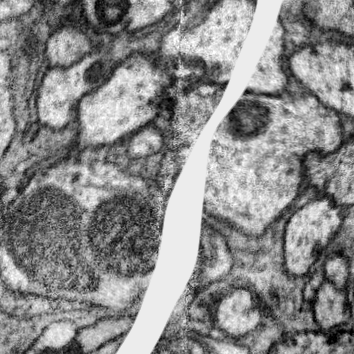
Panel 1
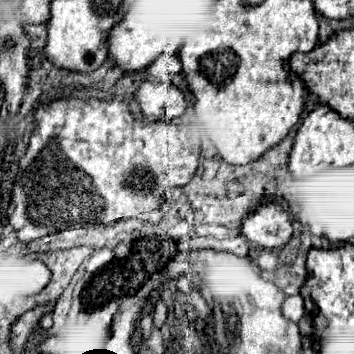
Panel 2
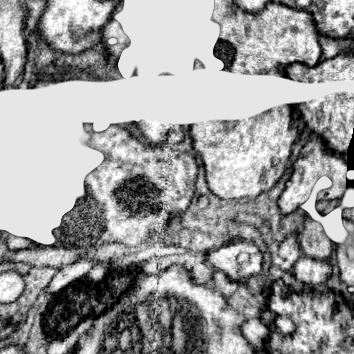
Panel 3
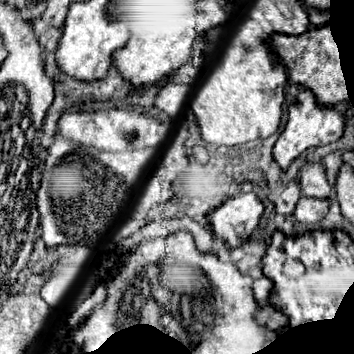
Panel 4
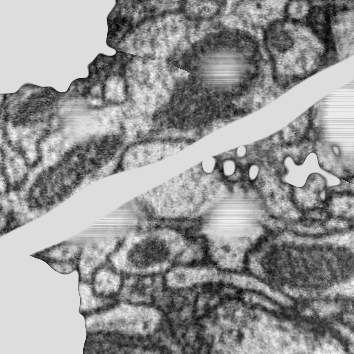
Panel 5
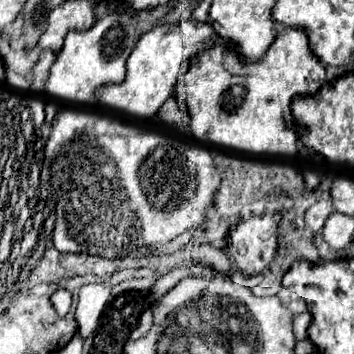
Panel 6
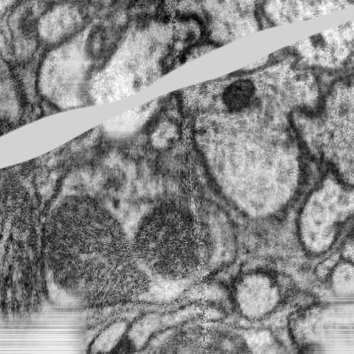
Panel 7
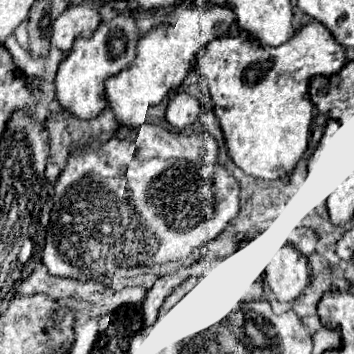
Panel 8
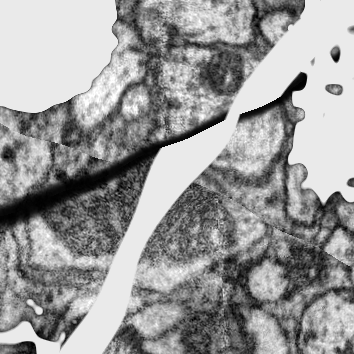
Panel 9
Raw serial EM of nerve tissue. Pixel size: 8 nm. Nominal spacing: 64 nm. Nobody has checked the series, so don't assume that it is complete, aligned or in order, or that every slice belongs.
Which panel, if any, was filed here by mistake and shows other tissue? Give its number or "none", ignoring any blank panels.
5

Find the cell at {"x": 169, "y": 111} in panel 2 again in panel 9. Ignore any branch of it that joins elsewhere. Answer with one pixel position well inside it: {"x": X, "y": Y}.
{"x": 136, "y": 102}

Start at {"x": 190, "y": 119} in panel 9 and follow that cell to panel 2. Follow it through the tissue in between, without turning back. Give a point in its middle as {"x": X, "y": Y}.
{"x": 235, "y": 59}

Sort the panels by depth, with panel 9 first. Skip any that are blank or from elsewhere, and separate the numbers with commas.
9, 1, 7, 8, 6, 4, 3, 2

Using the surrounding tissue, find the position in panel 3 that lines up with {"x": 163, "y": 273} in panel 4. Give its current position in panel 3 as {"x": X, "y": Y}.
{"x": 152, "y": 309}

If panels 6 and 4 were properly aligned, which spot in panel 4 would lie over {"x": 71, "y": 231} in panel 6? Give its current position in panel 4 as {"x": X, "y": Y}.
{"x": 59, "y": 226}

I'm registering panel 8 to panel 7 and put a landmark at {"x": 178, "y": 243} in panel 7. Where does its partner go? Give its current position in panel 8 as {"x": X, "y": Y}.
{"x": 185, "y": 201}

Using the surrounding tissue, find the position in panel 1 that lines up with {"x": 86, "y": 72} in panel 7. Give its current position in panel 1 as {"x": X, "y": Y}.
{"x": 84, "y": 92}

